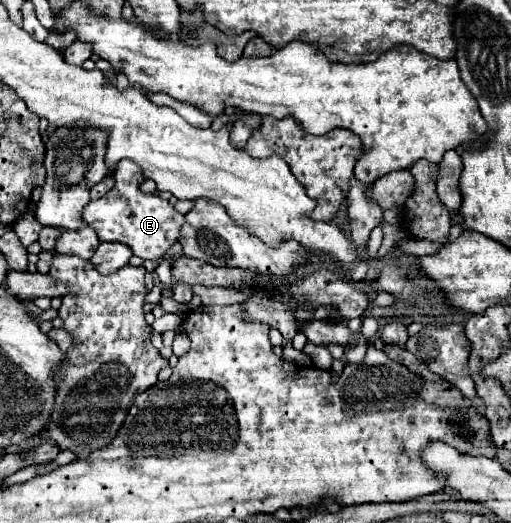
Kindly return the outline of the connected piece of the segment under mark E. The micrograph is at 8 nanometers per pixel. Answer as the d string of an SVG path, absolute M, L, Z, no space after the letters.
M119 161L119 177L115 181L115 187L107 193L107 197L101 197L97 201L89 201L83 209L83 221L93 227L99 235L101 241L119 241L119 243L125 243L133 249L133 253L141 259L157 259L161 257L175 241L177 241L177 233L181 229L181 221L183 221L183 215L177 213L173 209L173 205L165 199L161 199L159 195L147 195L147 193L141 193L139 191L139 183L143 181L145 177L141 177L141 169L137 169L137 165L133 165L133 161Z

